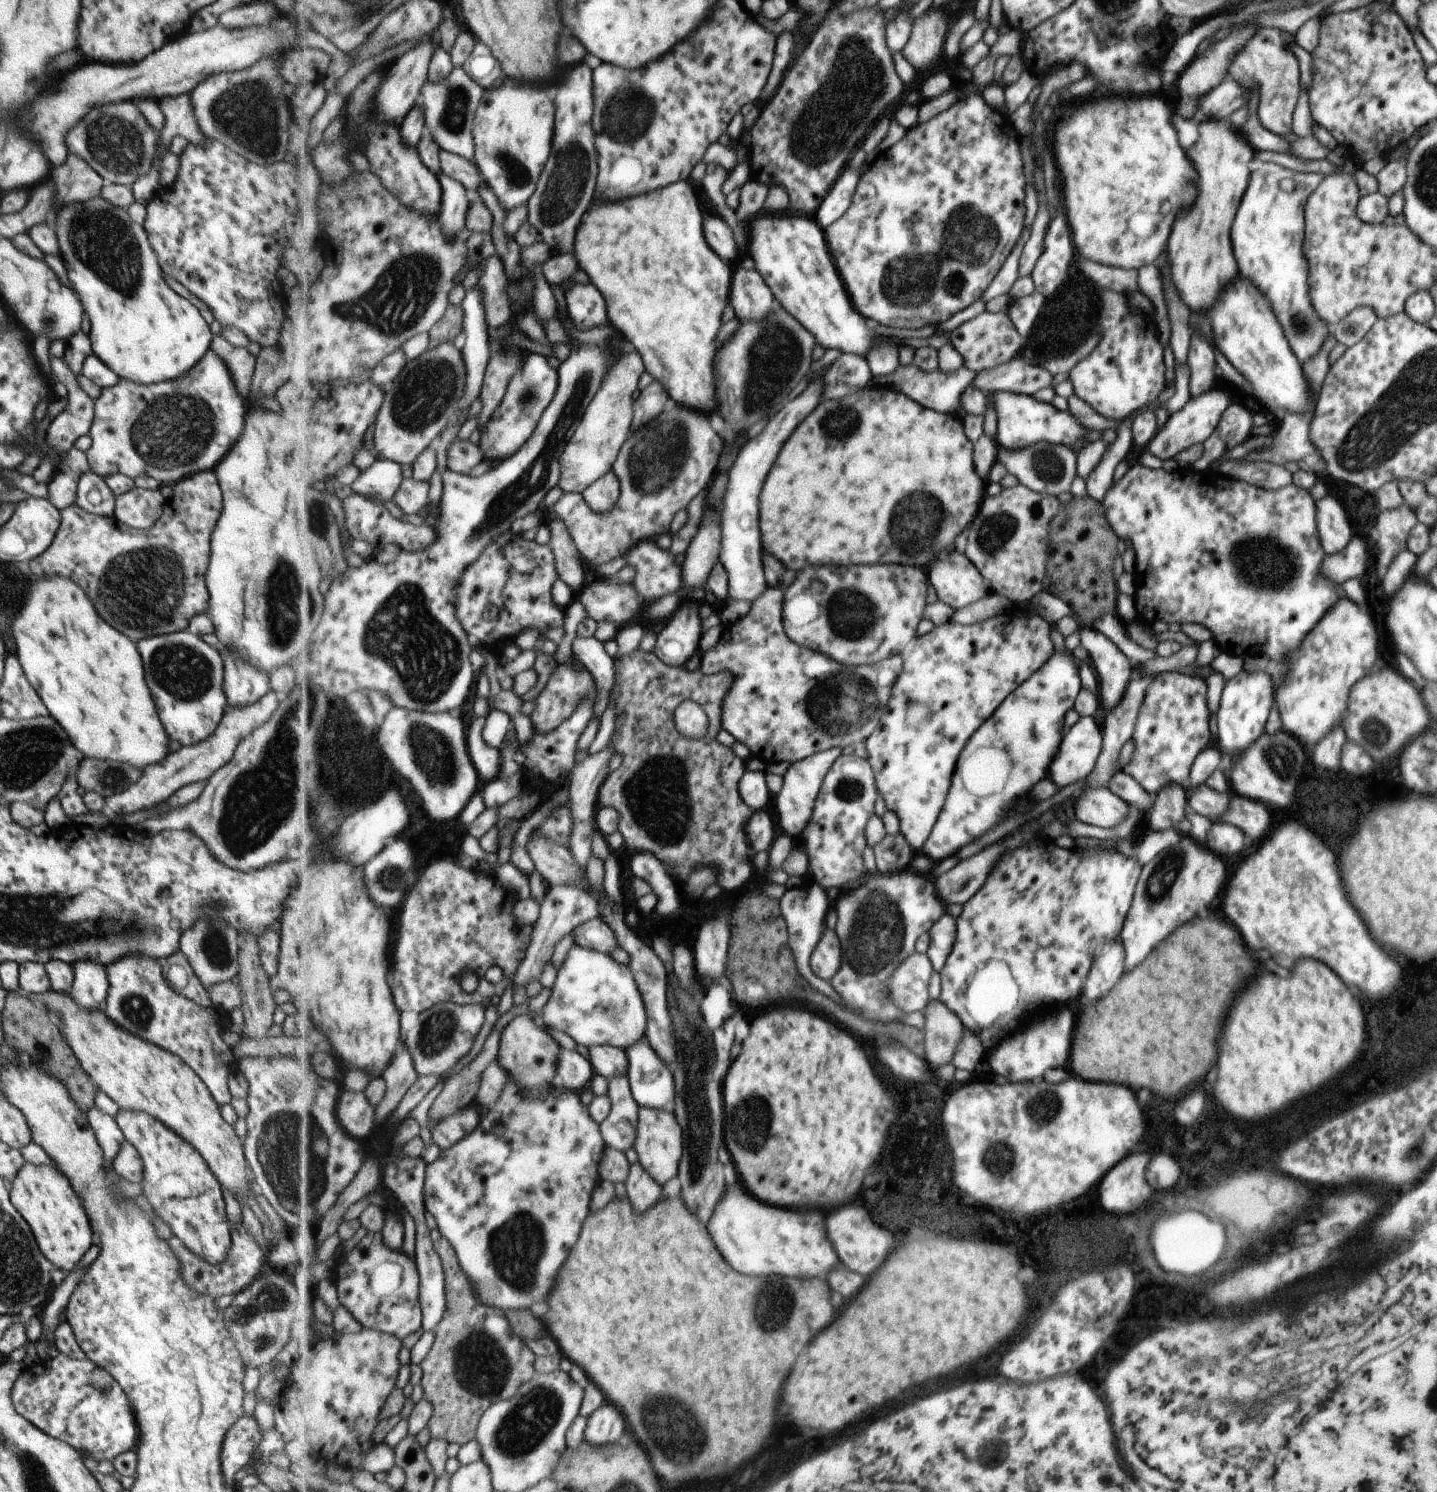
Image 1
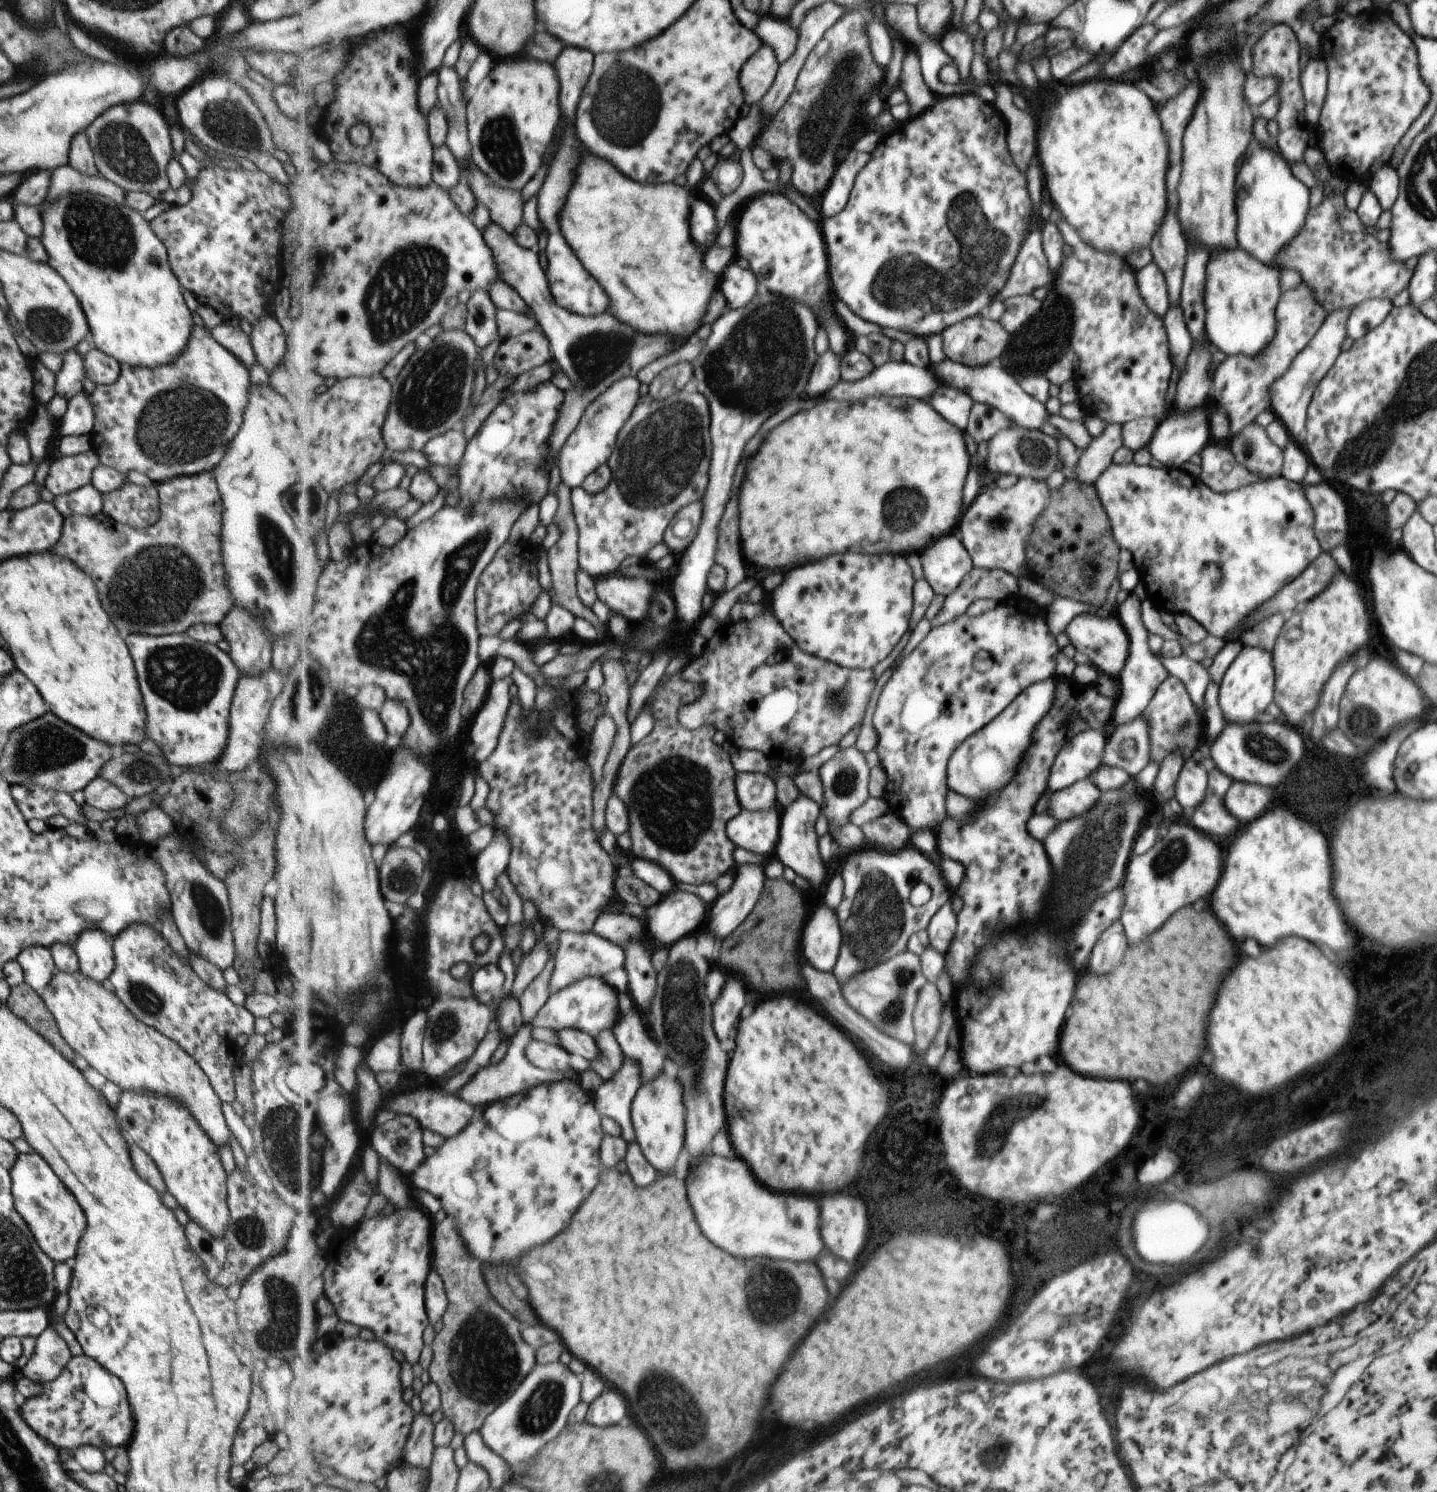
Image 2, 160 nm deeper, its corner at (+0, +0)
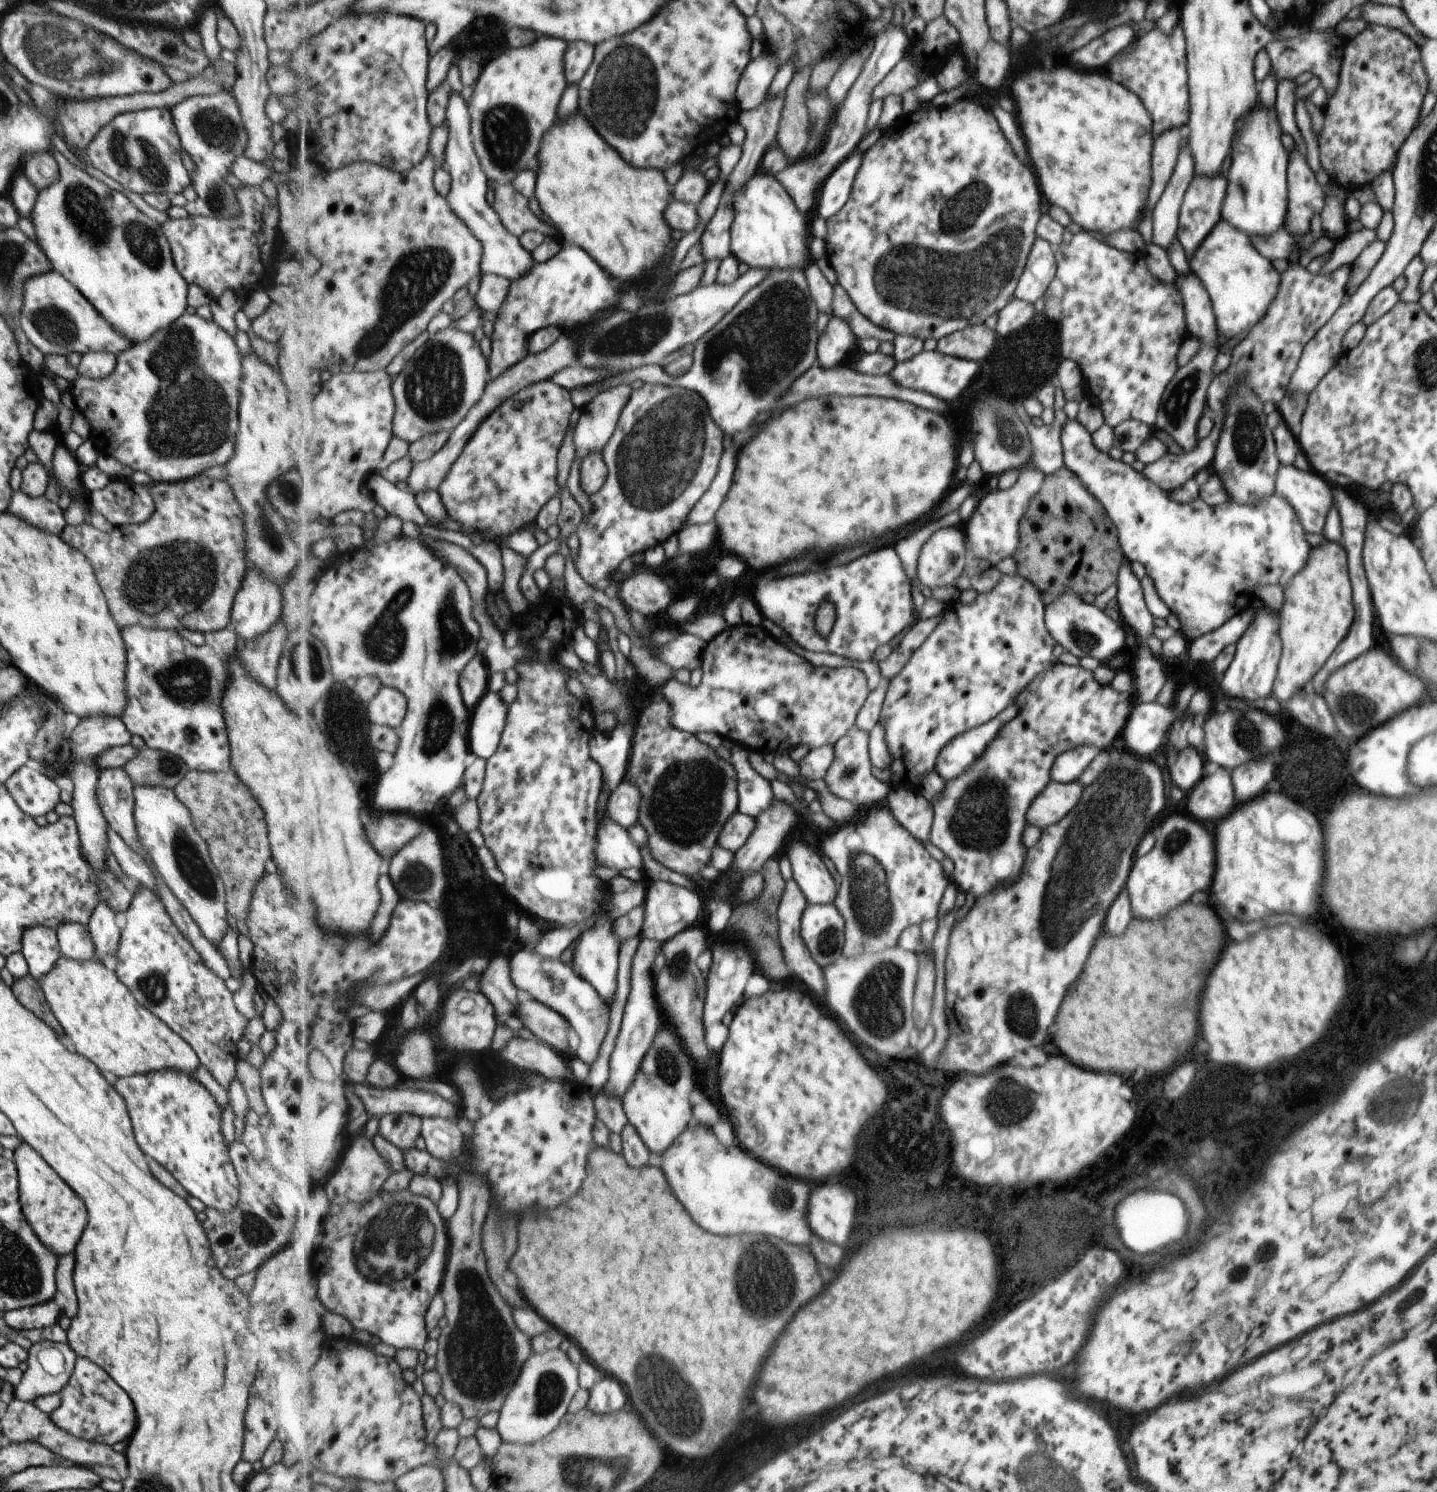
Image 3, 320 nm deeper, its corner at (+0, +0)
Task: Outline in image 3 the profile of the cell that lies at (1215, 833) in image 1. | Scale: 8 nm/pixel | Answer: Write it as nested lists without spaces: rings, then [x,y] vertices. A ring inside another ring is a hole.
[[[1218,767],[1213,774],[1203,776],[1187,792],[1186,810],[1200,822],[1213,822],[1229,814],[1233,808],[1234,792],[1230,771]]]

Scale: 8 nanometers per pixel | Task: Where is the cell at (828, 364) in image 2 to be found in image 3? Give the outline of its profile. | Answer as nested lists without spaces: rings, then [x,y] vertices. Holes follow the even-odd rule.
[[[833,316],[818,340],[818,362],[823,368],[833,368],[848,363],[851,350],[859,347],[859,339],[851,330],[849,322]]]

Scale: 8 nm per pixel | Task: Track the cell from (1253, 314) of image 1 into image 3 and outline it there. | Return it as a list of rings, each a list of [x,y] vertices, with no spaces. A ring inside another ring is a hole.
[[[1223,220],[1217,221],[1209,234],[1195,247],[1188,258],[1188,267],[1203,283],[1210,298],[1217,335],[1224,334],[1228,339],[1241,332],[1249,334],[1263,320],[1279,284],[1279,274],[1271,268],[1271,264],[1262,255],[1259,256],[1255,252],[1255,247],[1249,244],[1247,235]]]

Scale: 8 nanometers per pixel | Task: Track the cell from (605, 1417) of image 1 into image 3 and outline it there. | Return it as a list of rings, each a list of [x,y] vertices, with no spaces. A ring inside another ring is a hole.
[[[615,1378],[598,1380],[589,1392],[588,1407],[597,1414],[611,1414],[627,1406],[627,1392]]]

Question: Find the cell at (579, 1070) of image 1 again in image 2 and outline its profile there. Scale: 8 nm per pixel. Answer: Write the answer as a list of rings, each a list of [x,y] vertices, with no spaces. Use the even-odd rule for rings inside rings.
[[[531,1039],[526,1048],[527,1058],[540,1069],[548,1071],[565,1071],[569,1068],[567,1060],[571,1060],[565,1047],[545,1041]]]

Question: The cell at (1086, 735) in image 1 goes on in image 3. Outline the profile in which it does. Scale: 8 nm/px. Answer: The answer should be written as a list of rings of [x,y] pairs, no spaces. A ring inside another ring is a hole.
[[[1081,745],[1058,754],[1050,768],[1050,778],[1057,782],[1075,781],[1081,771],[1093,760],[1100,750],[1097,747]]]

